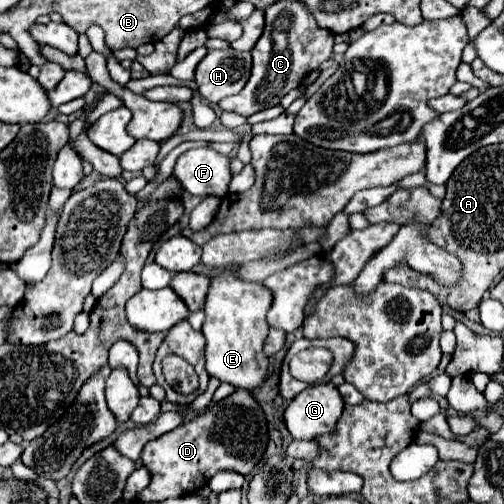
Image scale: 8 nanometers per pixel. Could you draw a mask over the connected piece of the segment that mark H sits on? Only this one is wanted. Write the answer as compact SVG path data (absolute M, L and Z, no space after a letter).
M234 49L210 51L196 67L198 91L206 101L218 103L224 97L242 91L250 77L250 69L250 53L238 53Z

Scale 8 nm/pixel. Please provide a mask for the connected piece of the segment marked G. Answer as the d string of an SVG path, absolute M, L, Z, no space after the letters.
M332 383L310 385L284 409L284 423L294 439L314 439L334 431L344 401Z

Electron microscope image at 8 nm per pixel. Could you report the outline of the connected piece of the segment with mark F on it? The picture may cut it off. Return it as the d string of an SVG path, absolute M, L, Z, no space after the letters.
M212 147L184 151L174 167L176 181L192 195L216 195L222 197L228 191L230 159L214 151Z

